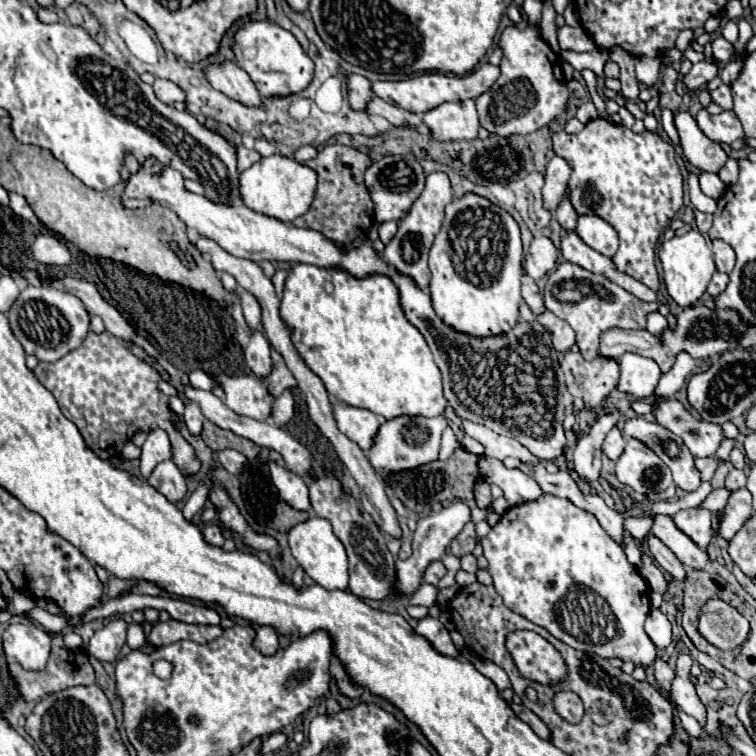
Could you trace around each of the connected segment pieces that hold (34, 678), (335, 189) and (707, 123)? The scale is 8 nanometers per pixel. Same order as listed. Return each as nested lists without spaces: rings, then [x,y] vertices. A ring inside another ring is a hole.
[[[57,632],[57,634],[51,634],[53,638],[53,644],[51,644],[51,656],[49,656],[49,662],[45,666],[45,670],[23,670],[21,664],[17,662],[9,662],[7,668],[9,668],[9,674],[13,676],[17,688],[19,688],[19,694],[25,702],[33,702],[33,700],[39,700],[43,698],[45,694],[53,694],[53,692],[61,692],[65,688],[71,688],[71,686],[79,686],[79,684],[93,684],[95,682],[95,672],[91,668],[91,662],[89,662],[89,656],[81,650],[67,650],[63,646],[63,634]]]
[[[329,144],[323,150],[319,150],[313,160],[307,160],[303,164],[317,172],[319,182],[311,208],[303,216],[299,216],[293,224],[299,228],[311,228],[321,232],[325,238],[329,238],[343,250],[349,248],[353,242],[363,240],[375,218],[373,200],[369,198],[369,192],[363,184],[363,174],[369,168],[371,158],[355,148]]]
[[[705,108],[697,114],[697,124],[713,142],[731,144],[743,136],[743,126],[733,110],[723,110],[721,114],[713,116]]]

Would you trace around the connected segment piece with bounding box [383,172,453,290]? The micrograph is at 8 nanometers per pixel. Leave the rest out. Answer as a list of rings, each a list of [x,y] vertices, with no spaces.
[[[443,172],[429,174],[423,194],[417,198],[417,202],[413,202],[409,214],[403,220],[399,220],[399,230],[397,230],[395,238],[385,246],[383,260],[391,268],[395,268],[399,274],[409,276],[421,290],[427,290],[427,286],[429,286],[431,272],[429,272],[429,266],[427,266],[427,254],[433,246],[435,234],[441,228],[441,222],[443,222],[443,216],[445,216],[443,210],[451,200],[453,200],[453,190],[451,190],[447,174],[443,174]]]

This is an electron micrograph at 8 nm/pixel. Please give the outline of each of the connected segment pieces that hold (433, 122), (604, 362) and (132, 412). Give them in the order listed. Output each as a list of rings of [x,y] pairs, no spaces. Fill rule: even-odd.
[[[473,100],[445,102],[423,114],[425,126],[431,130],[431,138],[439,142],[473,140],[477,138],[479,118]]]
[[[573,350],[565,352],[561,368],[565,372],[569,394],[581,398],[587,410],[597,410],[609,392],[615,390],[619,378],[619,364],[613,358],[595,358],[591,362],[581,360],[579,366],[579,352]]]
[[[89,330],[83,344],[71,350],[57,362],[39,362],[33,370],[35,378],[55,396],[59,410],[71,420],[83,436],[87,448],[91,448],[101,460],[119,456],[123,446],[139,432],[165,430],[173,448],[173,462],[185,478],[193,478],[201,470],[193,446],[181,436],[177,428],[177,414],[169,408],[169,398],[157,388],[159,374],[145,360],[137,358],[119,338],[111,332],[95,334]]]

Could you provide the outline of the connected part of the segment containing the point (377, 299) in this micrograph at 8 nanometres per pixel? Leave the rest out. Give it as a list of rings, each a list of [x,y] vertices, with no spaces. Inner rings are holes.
[[[293,264],[293,268],[287,274],[287,280],[285,280],[285,290],[283,290],[283,298],[281,298],[281,316],[293,328],[293,344],[297,346],[305,364],[323,380],[327,392],[333,398],[337,398],[339,402],[345,402],[345,404],[351,404],[351,406],[357,406],[357,408],[367,408],[367,410],[371,410],[371,412],[375,412],[375,414],[379,414],[387,420],[397,418],[401,414],[439,416],[439,414],[445,412],[447,400],[445,400],[443,388],[441,388],[441,372],[439,372],[437,364],[433,362],[433,354],[431,354],[423,334],[405,318],[401,302],[399,302],[399,288],[389,276],[373,274],[373,276],[365,276],[365,278],[355,278],[341,268],[317,268],[313,264]]]

